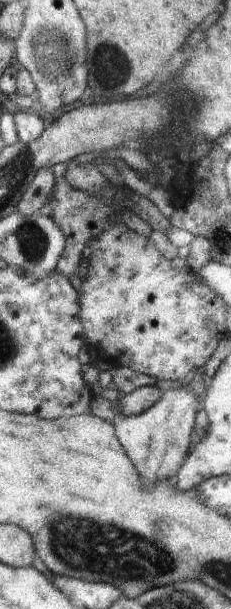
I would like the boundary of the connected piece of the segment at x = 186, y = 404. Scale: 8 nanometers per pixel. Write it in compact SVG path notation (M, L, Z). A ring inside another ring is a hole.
M183 384L180 389L163 391L160 399L140 414L117 414L112 419L117 439L147 489L153 489L155 485L175 479L188 456L195 415L201 409L201 399L201 396L185 389Z

